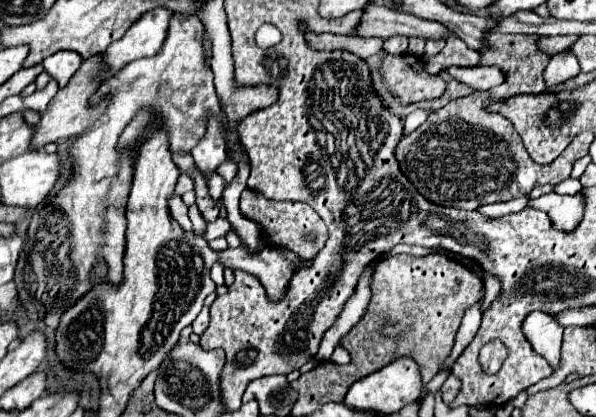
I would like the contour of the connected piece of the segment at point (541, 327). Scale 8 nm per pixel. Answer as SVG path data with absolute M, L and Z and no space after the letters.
M533 311L523 321L523 333L533 345L533 349L543 355L553 369L561 363L561 337L564 332L563 325L559 325L551 315L543 311Z

